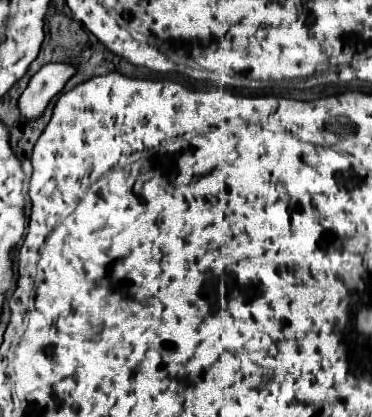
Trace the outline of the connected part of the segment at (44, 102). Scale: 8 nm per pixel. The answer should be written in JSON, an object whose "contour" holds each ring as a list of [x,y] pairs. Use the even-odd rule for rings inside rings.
{"contour":[[[50,63],[44,65],[28,83],[22,97],[18,99],[18,111],[26,121],[36,121],[46,111],[54,95],[58,95],[66,81],[74,75],[74,67]]]}

